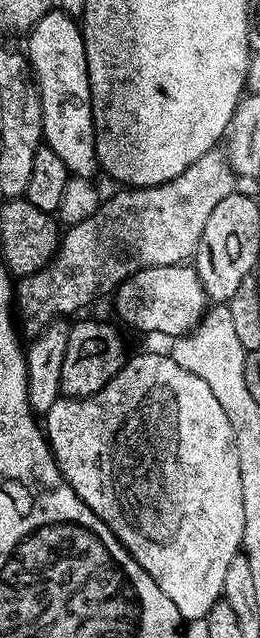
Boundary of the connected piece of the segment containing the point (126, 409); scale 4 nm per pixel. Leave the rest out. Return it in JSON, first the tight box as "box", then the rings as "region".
{"box":[44,354,244,620],"region":[[[169,354],[138,355],[127,358],[122,368],[102,386],[95,395],[83,399],[67,399],[60,397],[44,415],[44,430],[46,440],[50,442],[50,452],[58,462],[62,476],[72,485],[76,497],[96,513],[112,529],[115,537],[128,549],[128,553],[160,585],[164,597],[176,605],[183,620],[205,620],[206,615],[223,598],[224,577],[227,576],[228,565],[232,559],[243,550],[242,538],[244,537],[244,485],[240,485],[240,457],[236,457],[236,437],[232,433],[232,425],[228,416],[224,414],[220,401],[216,401],[212,389],[208,389],[205,381],[200,381],[196,373],[188,373],[181,365],[176,365]]]}

